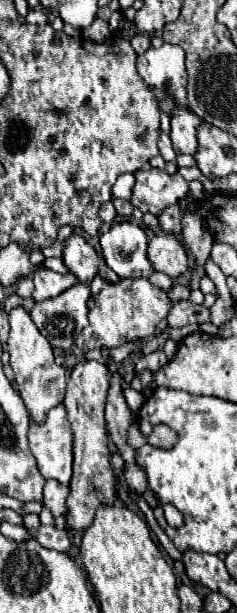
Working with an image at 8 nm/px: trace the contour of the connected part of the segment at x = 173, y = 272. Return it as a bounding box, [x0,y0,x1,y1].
[147,231,189,279]

